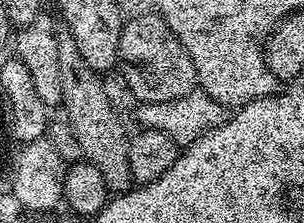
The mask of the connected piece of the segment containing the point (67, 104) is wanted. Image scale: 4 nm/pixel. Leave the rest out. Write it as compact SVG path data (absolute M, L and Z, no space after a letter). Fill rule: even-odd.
M64 26L57 28L57 45L59 46L60 107L71 122L71 130L75 130L75 138L79 138L82 157L89 160L91 166L95 166L99 170L99 174L103 174L103 182L107 182L110 193L120 194L127 192L133 184L131 168L127 162L130 133L128 131L125 132L124 126L121 125L122 117L111 108L109 99L106 99L102 77L83 62L83 56L79 54L79 48L75 46L75 40L68 28Z

